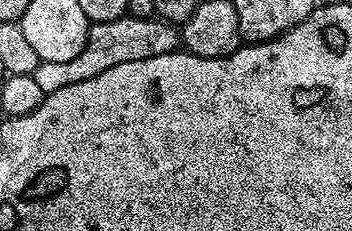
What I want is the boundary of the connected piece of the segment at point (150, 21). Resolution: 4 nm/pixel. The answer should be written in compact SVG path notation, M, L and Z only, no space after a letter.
M127 16L114 21L93 23L89 27L88 40L78 56L66 61L40 62L33 78L44 94L53 94L60 88L79 81L93 79L108 68L133 60L150 59L152 56L175 53L181 45L182 38L175 25L157 18L129 18Z

